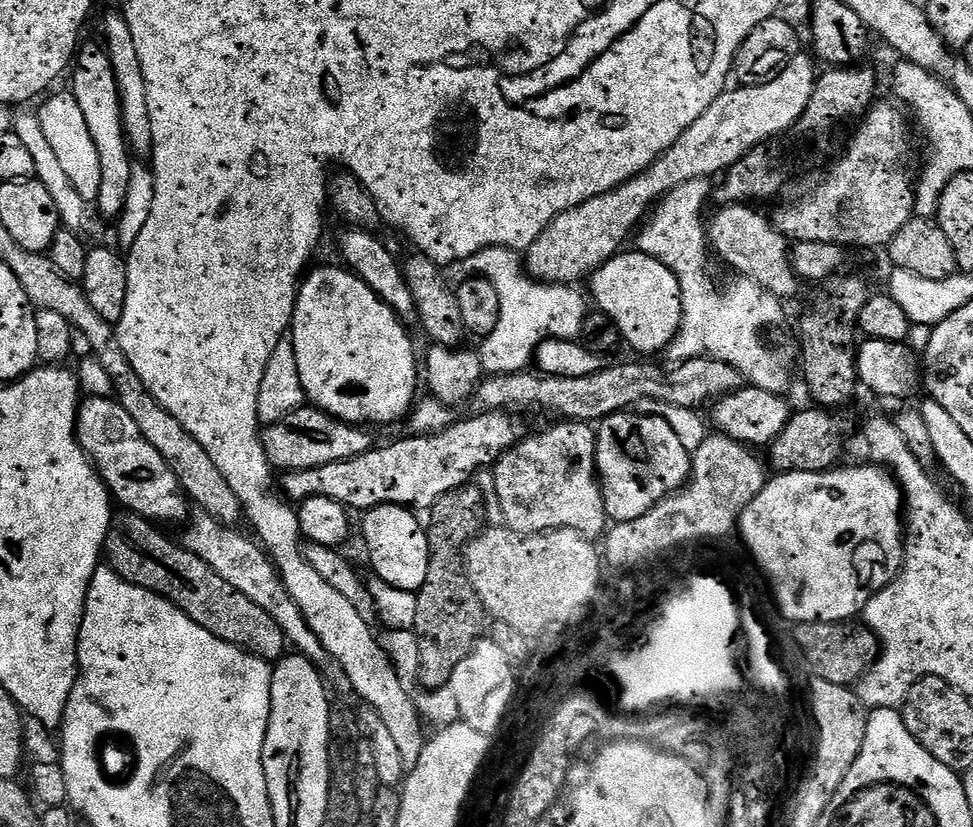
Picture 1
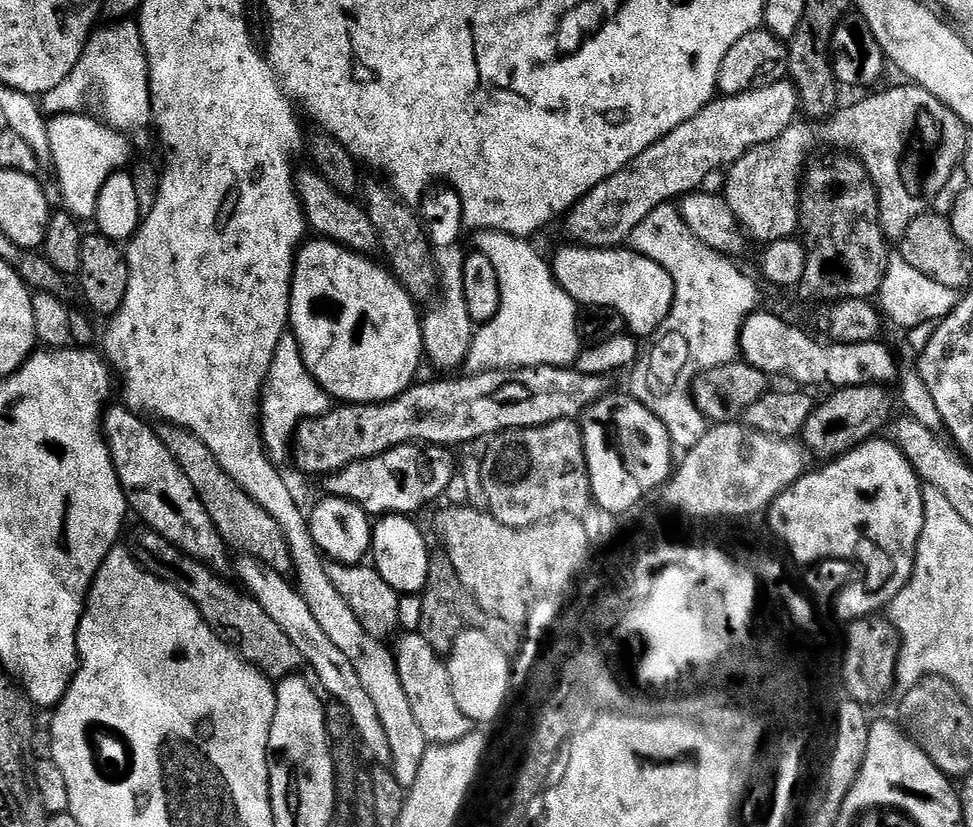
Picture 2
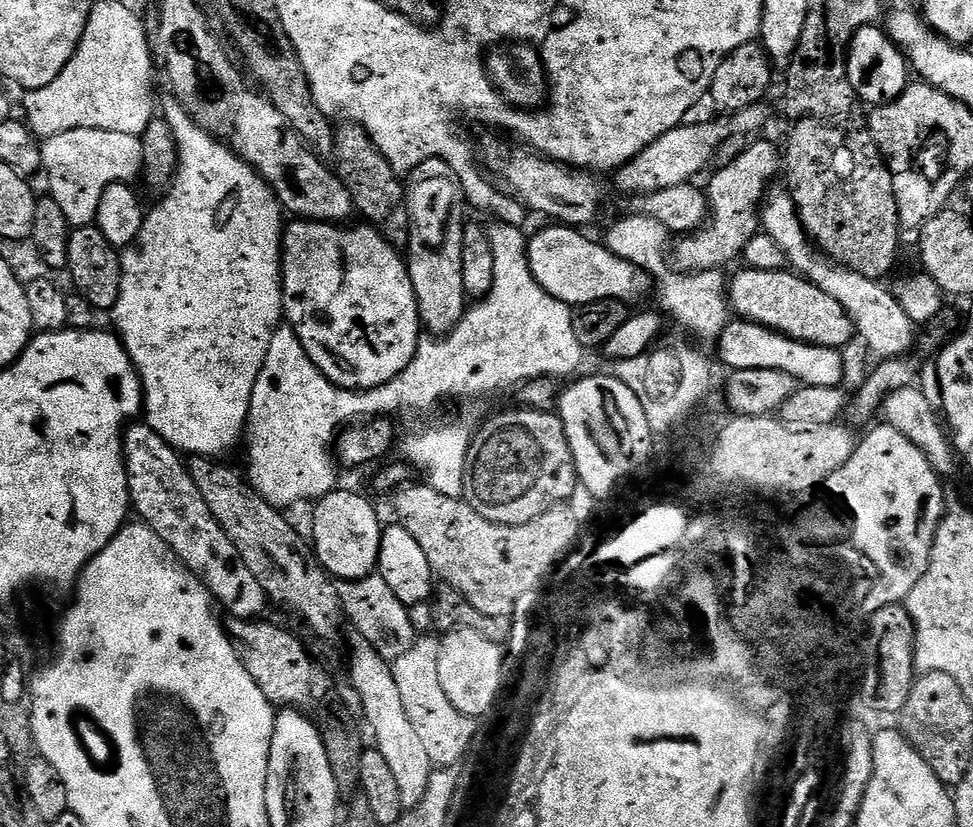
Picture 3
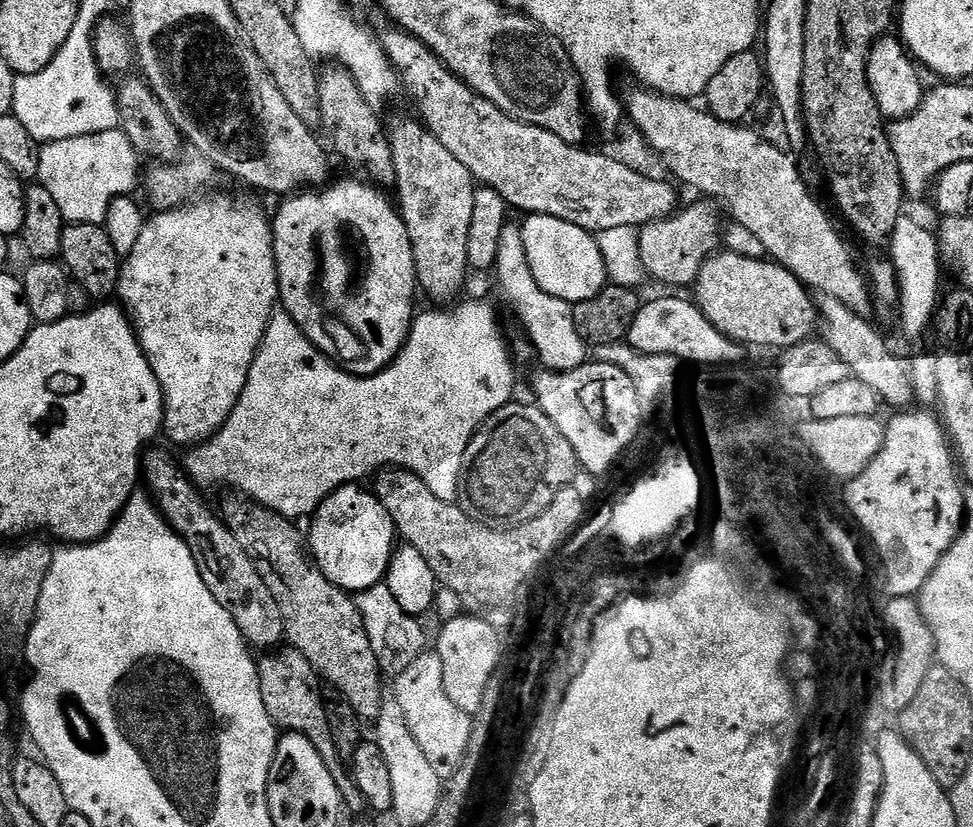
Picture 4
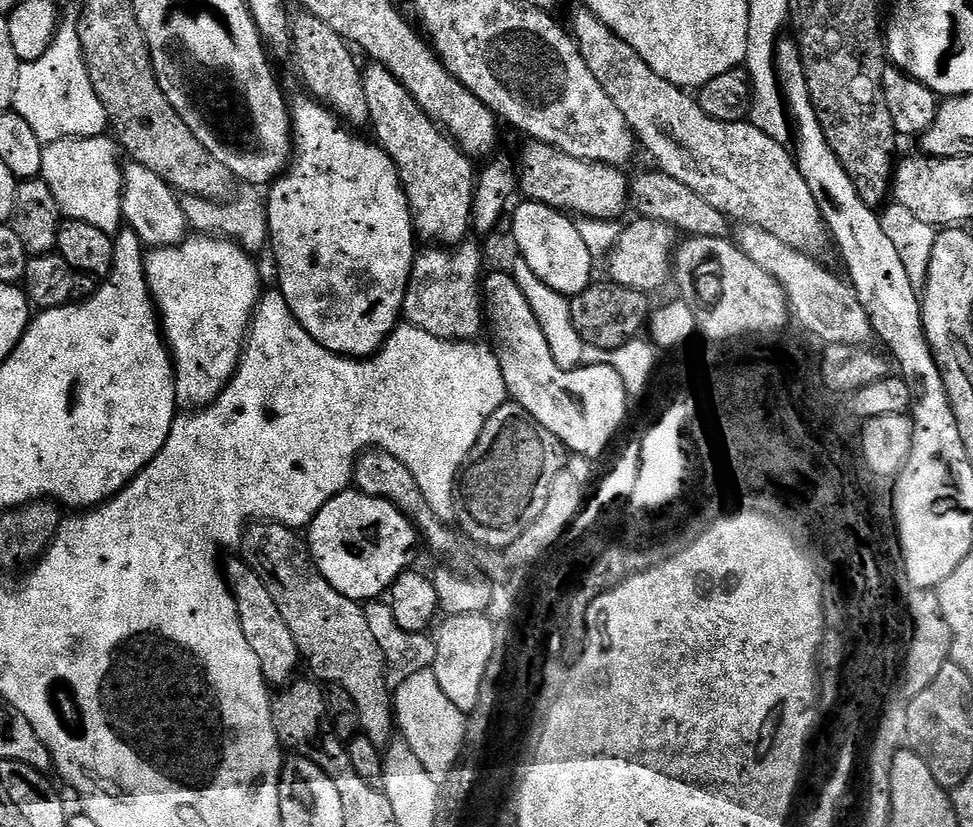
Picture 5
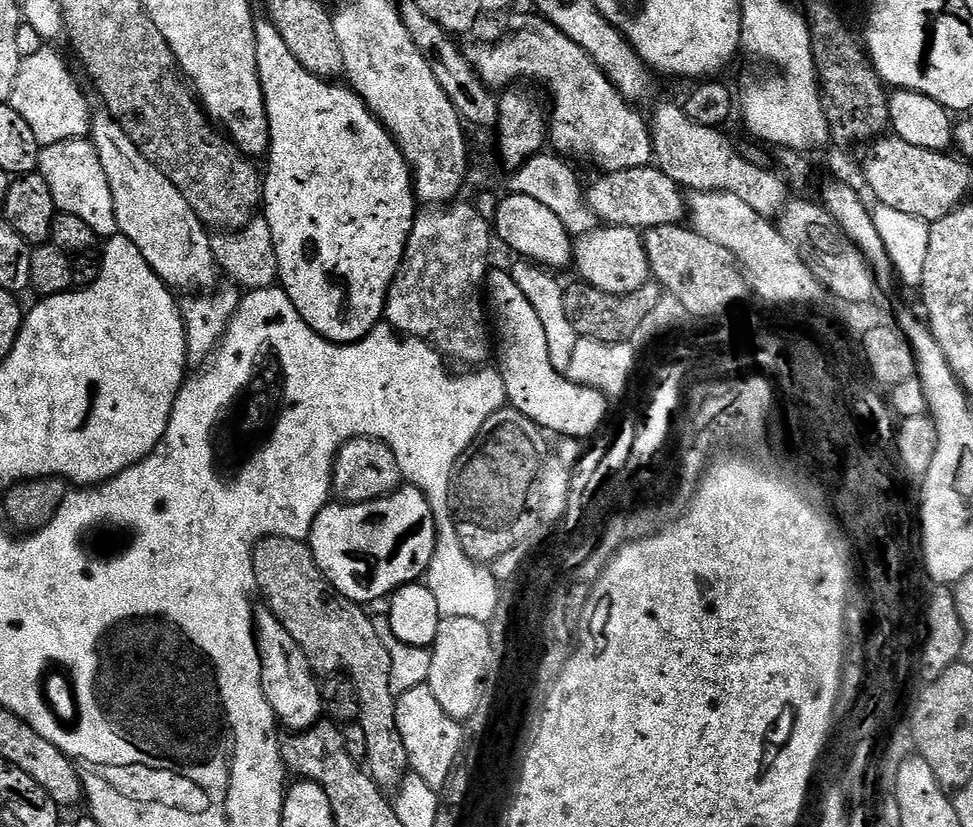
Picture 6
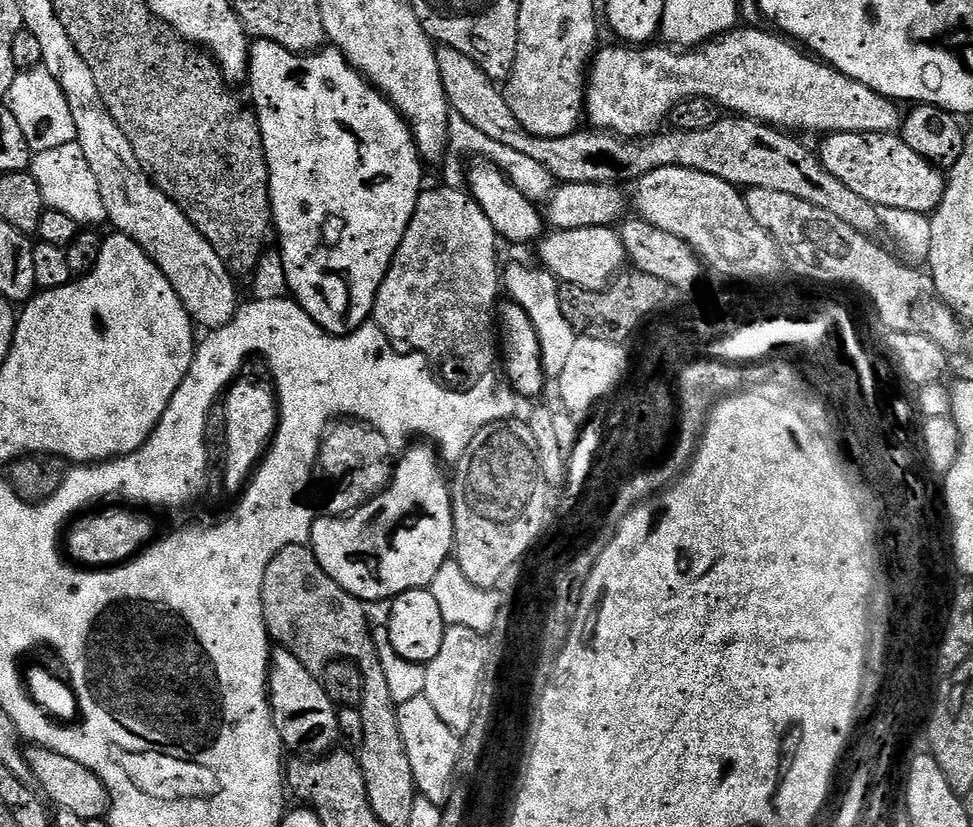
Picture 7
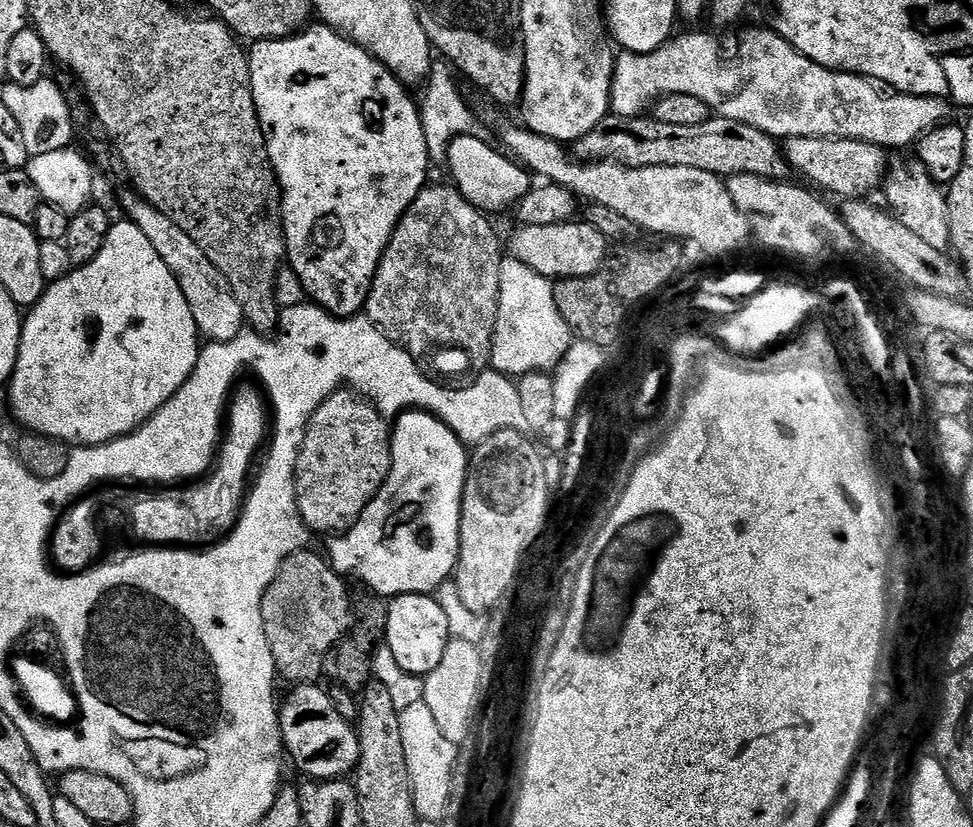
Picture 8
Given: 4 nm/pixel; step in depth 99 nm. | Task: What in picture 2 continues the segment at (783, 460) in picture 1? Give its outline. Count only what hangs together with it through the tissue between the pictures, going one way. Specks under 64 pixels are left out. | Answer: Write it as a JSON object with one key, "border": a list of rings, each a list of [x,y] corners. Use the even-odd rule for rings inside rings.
{"border":[[[859,384],[859,386],[857,386],[856,388],[835,389],[835,391],[833,391],[831,393],[833,396],[826,397],[825,400],[821,402],[821,404],[819,401],[819,403],[817,403],[815,405],[815,407],[813,407],[812,413],[810,414],[810,418],[806,418],[806,424],[804,426],[804,431],[802,433],[803,447],[805,449],[807,449],[807,451],[809,453],[811,453],[812,456],[813,456],[813,454],[816,456],[821,456],[821,458],[822,458],[821,461],[828,462],[828,461],[831,461],[835,457],[844,455],[845,452],[852,451],[852,449],[857,448],[859,446],[859,444],[865,444],[867,442],[867,440],[871,440],[873,438],[879,437],[881,435],[881,433],[883,433],[880,431],[882,431],[883,428],[887,426],[888,419],[890,419],[889,424],[890,424],[890,421],[893,419],[892,400],[893,400],[893,404],[894,404],[894,396],[893,396],[893,393],[891,396],[891,394],[888,393],[888,391],[889,391],[889,389],[887,387],[885,387],[885,385],[883,385],[883,384]]]}

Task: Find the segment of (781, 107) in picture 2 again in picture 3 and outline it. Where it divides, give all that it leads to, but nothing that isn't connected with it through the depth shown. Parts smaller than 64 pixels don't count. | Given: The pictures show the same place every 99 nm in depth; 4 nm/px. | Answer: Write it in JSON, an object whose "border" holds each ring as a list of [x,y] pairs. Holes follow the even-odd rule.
{"border":[[[759,103],[741,112],[724,114],[716,118],[720,120],[708,120],[705,124],[685,122],[679,128],[670,129],[666,134],[662,134],[662,138],[650,142],[650,146],[643,148],[633,160],[616,169],[614,179],[617,186],[624,192],[643,194],[695,181],[695,176],[715,158],[716,151],[731,136],[748,136],[767,122],[768,112],[764,107],[763,103]]]}

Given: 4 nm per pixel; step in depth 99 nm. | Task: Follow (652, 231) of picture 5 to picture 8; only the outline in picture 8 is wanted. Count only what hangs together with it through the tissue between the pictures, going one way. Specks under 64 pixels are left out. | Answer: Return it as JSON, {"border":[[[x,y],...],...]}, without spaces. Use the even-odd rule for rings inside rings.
{"border":[[[586,222],[576,223],[517,227],[512,241],[509,244],[507,241],[507,251],[508,248],[512,251],[509,252],[511,259],[526,262],[526,266],[530,266],[530,270],[556,280],[594,274],[604,265],[610,252],[610,242],[602,234],[598,234],[598,230],[594,230],[594,226],[590,226]]]}

